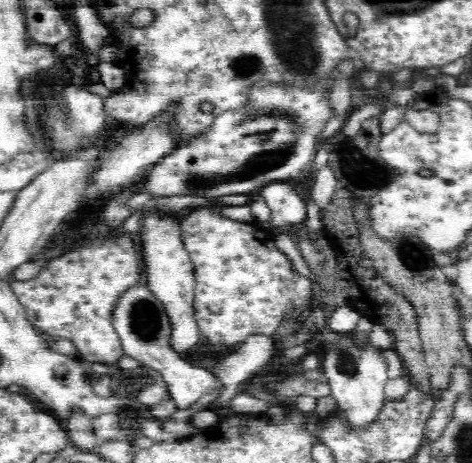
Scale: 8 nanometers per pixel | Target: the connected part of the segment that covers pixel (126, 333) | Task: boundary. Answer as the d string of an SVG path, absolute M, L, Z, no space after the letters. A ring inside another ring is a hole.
M143 283L130 287L130 290L121 296L113 310L113 327L121 339L125 355L161 373L161 378L167 385L167 391L179 410L189 410L195 402L199 402L211 390L223 389L223 384L211 371L193 366L187 360L183 360L169 345L171 321L165 312L165 307Z

